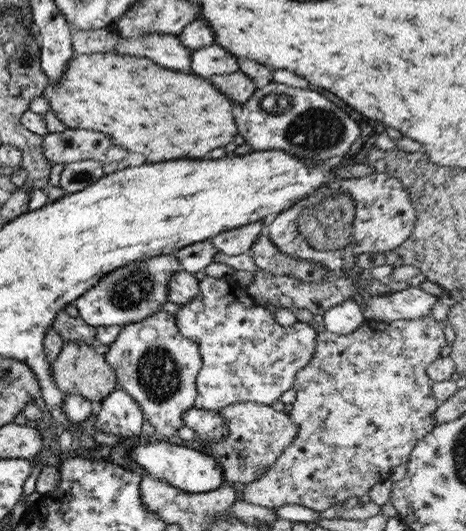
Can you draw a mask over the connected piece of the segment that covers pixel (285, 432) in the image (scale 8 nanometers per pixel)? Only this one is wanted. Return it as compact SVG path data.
M242 402L231 403L218 410L224 422L225 438L218 443L203 443L199 447L221 467L226 484L247 484L256 481L284 452L296 437L297 427L285 411L275 411L269 405Z

